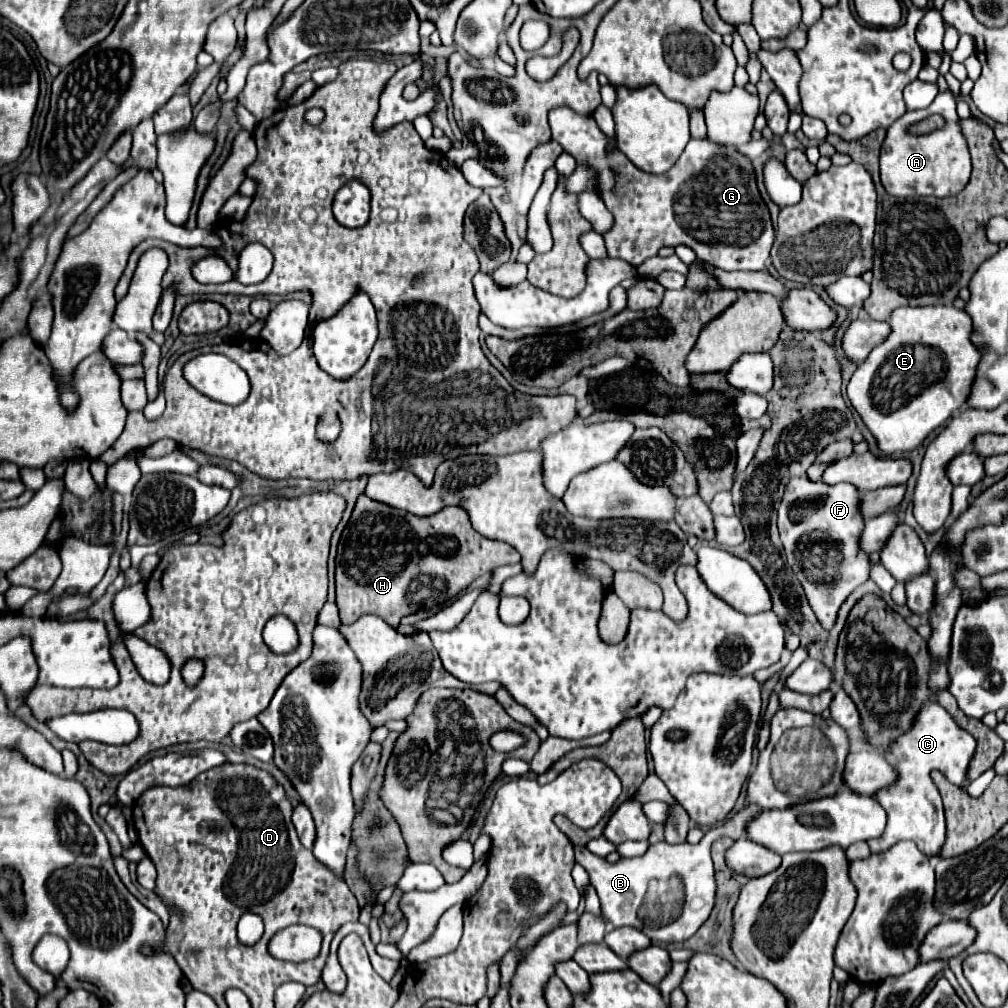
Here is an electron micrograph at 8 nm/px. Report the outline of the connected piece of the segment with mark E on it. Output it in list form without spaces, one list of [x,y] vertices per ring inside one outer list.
[[[931,305],[931,307],[899,307],[889,319],[891,335],[871,351],[871,355],[853,373],[847,395],[851,405],[861,415],[863,423],[875,435],[879,449],[885,455],[913,451],[923,439],[941,427],[951,415],[963,407],[971,395],[977,367],[983,351],[971,341],[973,321],[967,311],[955,309],[953,305]]]

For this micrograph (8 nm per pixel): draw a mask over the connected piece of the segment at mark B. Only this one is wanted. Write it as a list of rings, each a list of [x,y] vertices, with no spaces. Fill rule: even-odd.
[[[749,805],[747,809],[741,809],[735,813],[731,819],[727,819],[723,825],[711,829],[705,833],[701,843],[689,845],[669,845],[669,843],[655,843],[649,847],[649,851],[641,857],[631,857],[631,859],[619,859],[617,863],[607,863],[605,859],[593,855],[585,847],[575,847],[575,857],[579,865],[587,869],[591,875],[591,883],[601,899],[603,907],[603,917],[613,925],[613,927],[635,927],[643,931],[651,941],[655,943],[679,943],[687,941],[691,935],[697,933],[697,929],[707,921],[713,903],[715,903],[715,873],[711,867],[711,843],[719,837],[747,837],[747,823],[757,815],[757,807]],[[677,875],[683,883],[683,905],[679,909],[679,915],[675,919],[667,921],[643,921],[643,915],[639,915],[639,909],[643,907],[643,897],[647,893],[647,883],[651,879],[669,879]]]

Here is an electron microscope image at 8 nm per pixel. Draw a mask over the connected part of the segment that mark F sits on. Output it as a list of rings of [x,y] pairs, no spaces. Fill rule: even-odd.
[[[793,477],[779,505],[777,525],[781,543],[785,547],[787,563],[803,585],[809,605],[825,631],[831,631],[837,611],[855,587],[869,579],[869,555],[859,547],[859,537],[865,527],[861,515],[861,493],[851,483],[827,485],[823,481],[809,481],[807,477]],[[833,539],[835,549],[799,549],[799,541]]]

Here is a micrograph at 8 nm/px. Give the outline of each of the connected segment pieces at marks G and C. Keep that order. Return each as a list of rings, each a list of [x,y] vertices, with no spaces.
[[[555,107],[549,111],[549,125],[553,129],[553,139],[563,145],[563,149],[575,157],[579,165],[585,165],[595,171],[595,189],[607,209],[613,213],[613,227],[603,233],[607,255],[627,261],[633,267],[639,267],[645,259],[655,257],[657,251],[665,245],[687,245],[691,247],[699,259],[707,261],[725,271],[761,271],[765,261],[769,259],[769,251],[775,241],[775,231],[771,223],[769,209],[757,189],[755,167],[753,163],[739,153],[735,147],[725,147],[719,143],[705,139],[691,139],[677,159],[675,167],[671,167],[663,175],[651,175],[639,171],[613,143],[611,151],[605,151],[609,145],[609,137],[597,127],[591,115],[581,115],[571,107]]]
[[[925,703],[915,719],[915,727],[895,739],[891,753],[893,757],[897,757],[899,783],[895,787],[885,787],[883,791],[879,791],[879,795],[875,795],[875,799],[883,803],[889,821],[883,837],[869,841],[869,849],[871,853],[883,853],[897,841],[911,839],[925,855],[937,857],[945,843],[945,815],[939,789],[931,781],[929,773],[933,769],[939,769],[948,781],[966,789],[967,767],[971,755],[975,753],[975,739],[965,729],[961,729],[941,705]]]

